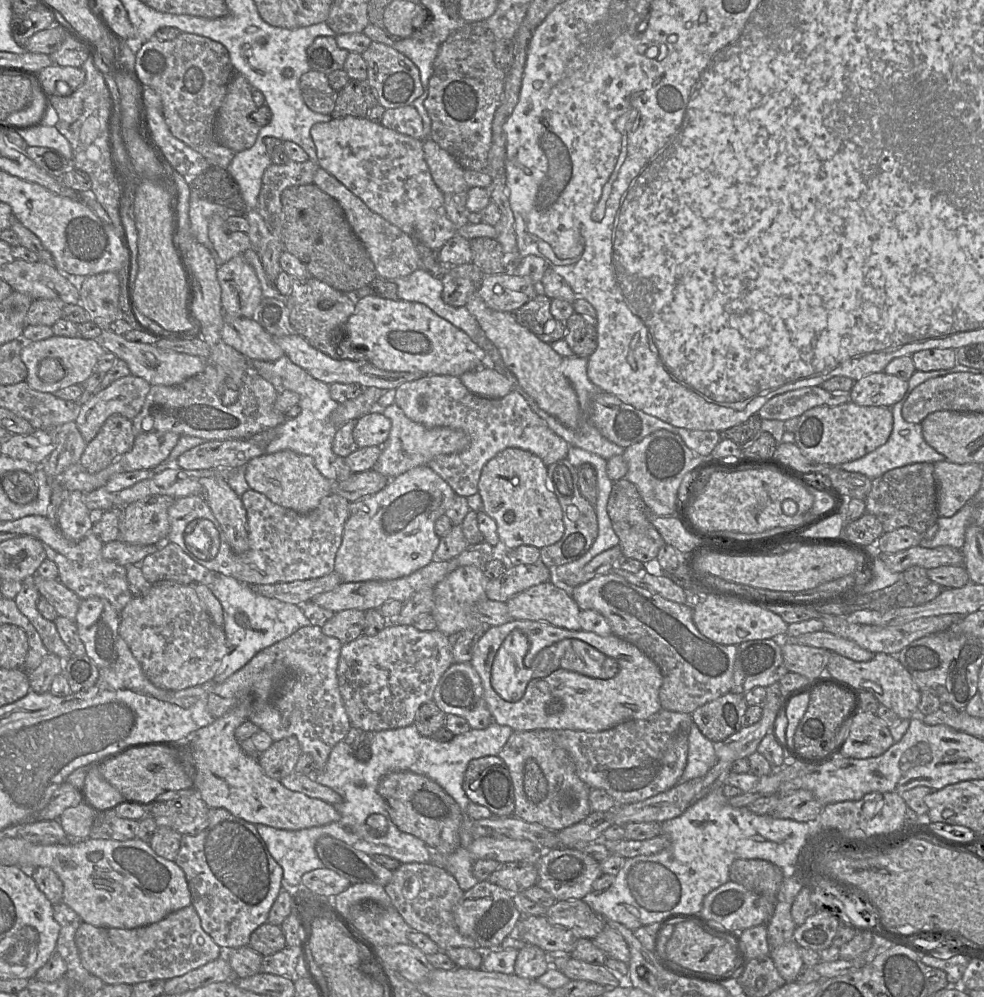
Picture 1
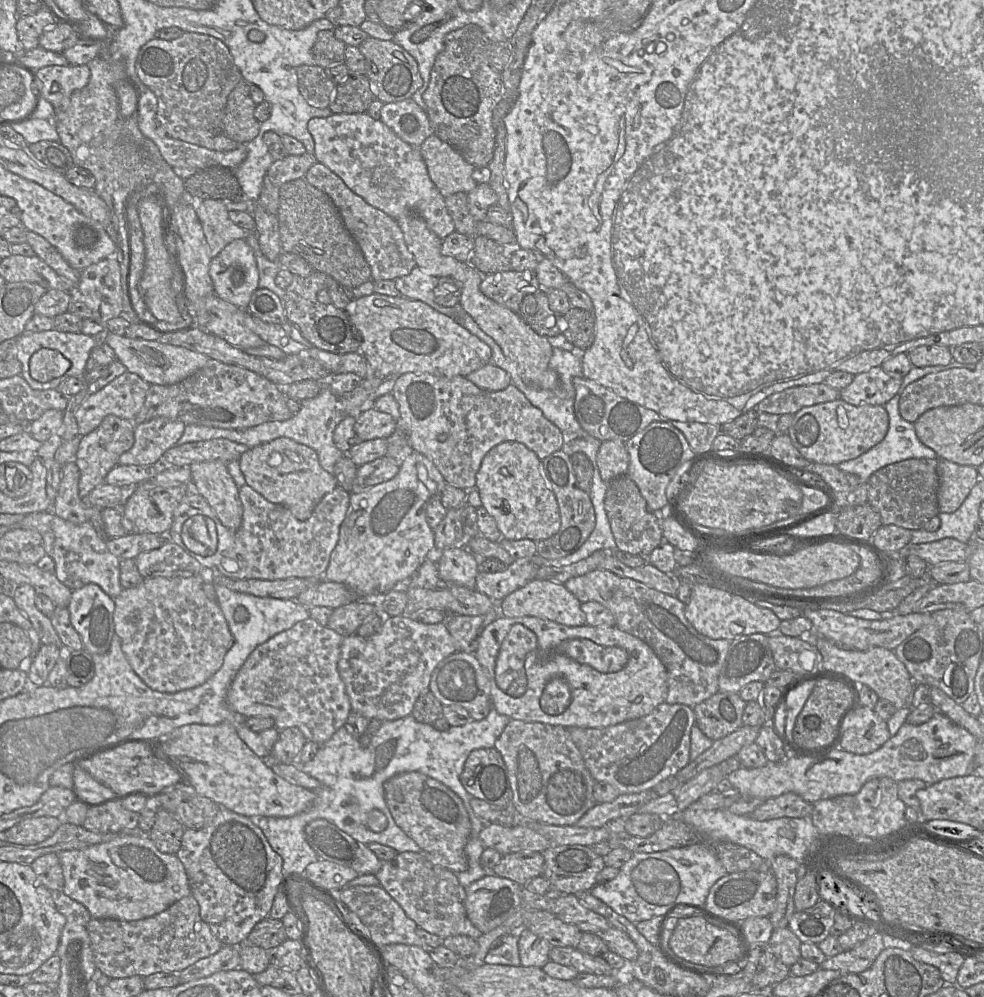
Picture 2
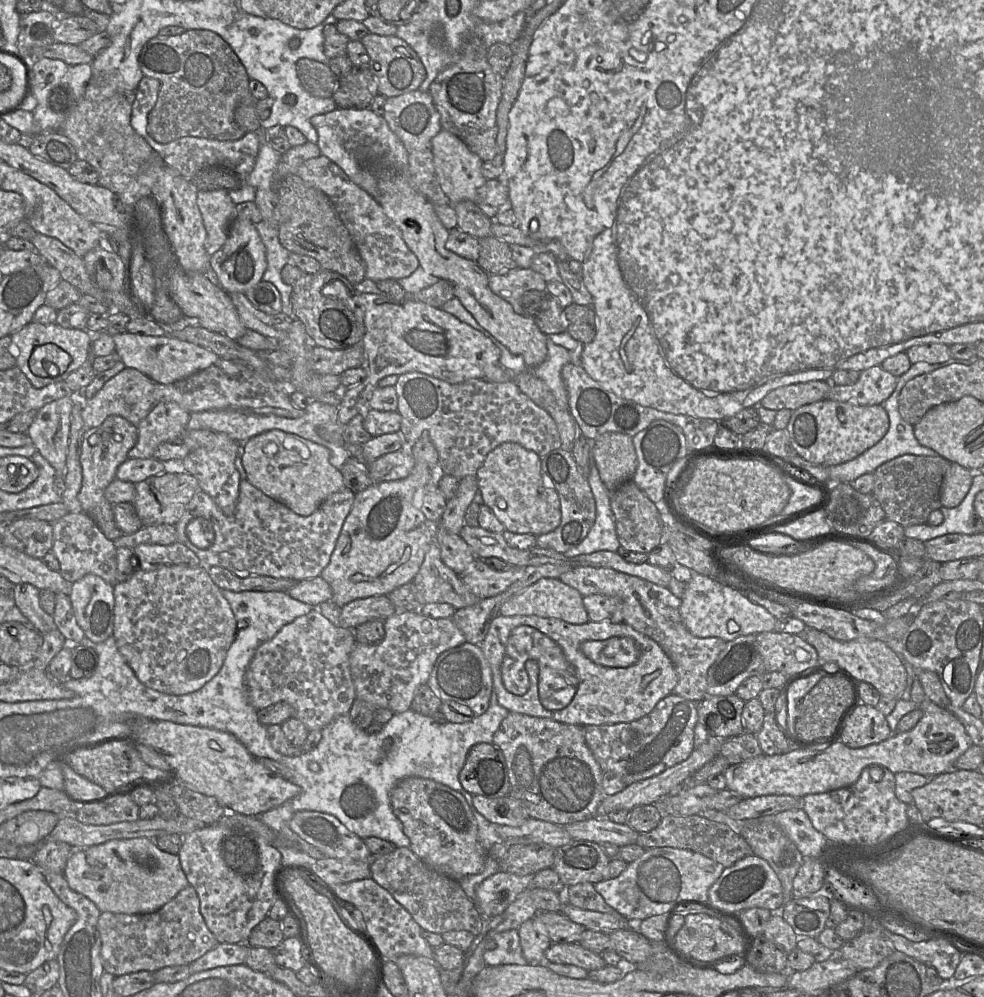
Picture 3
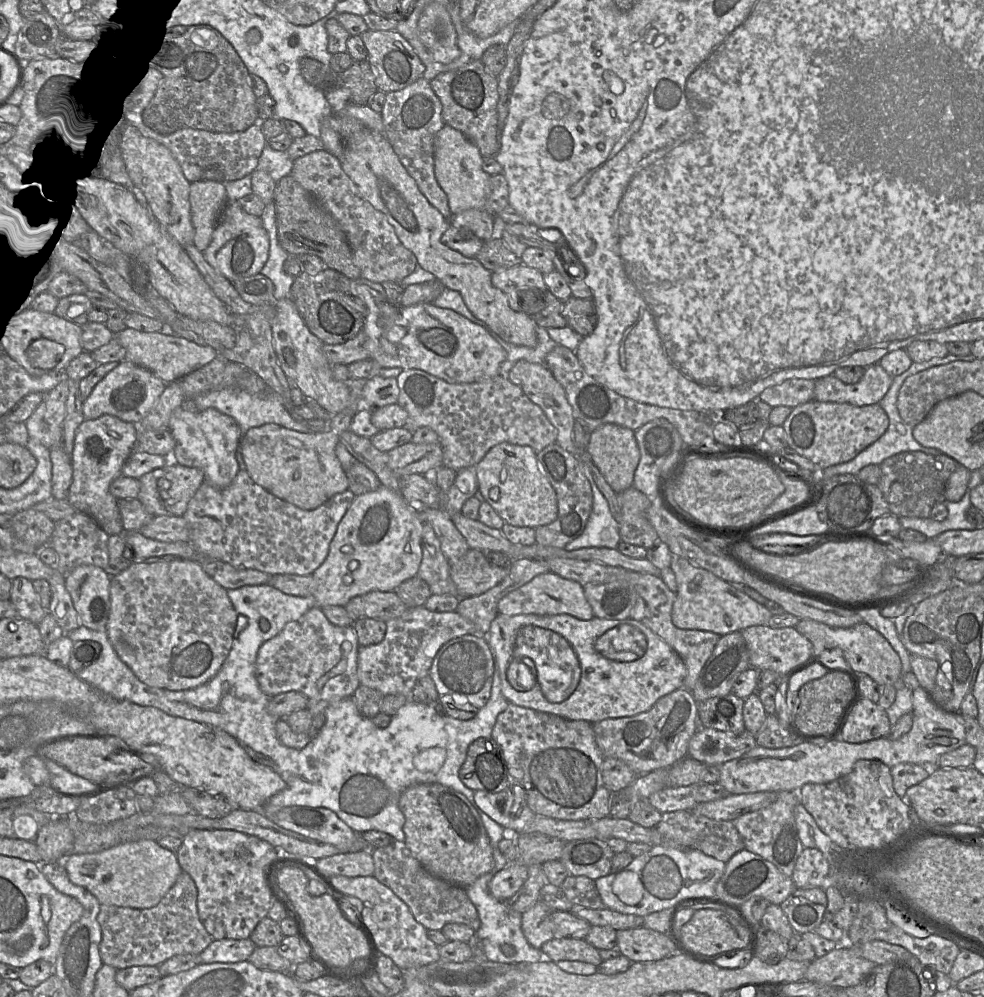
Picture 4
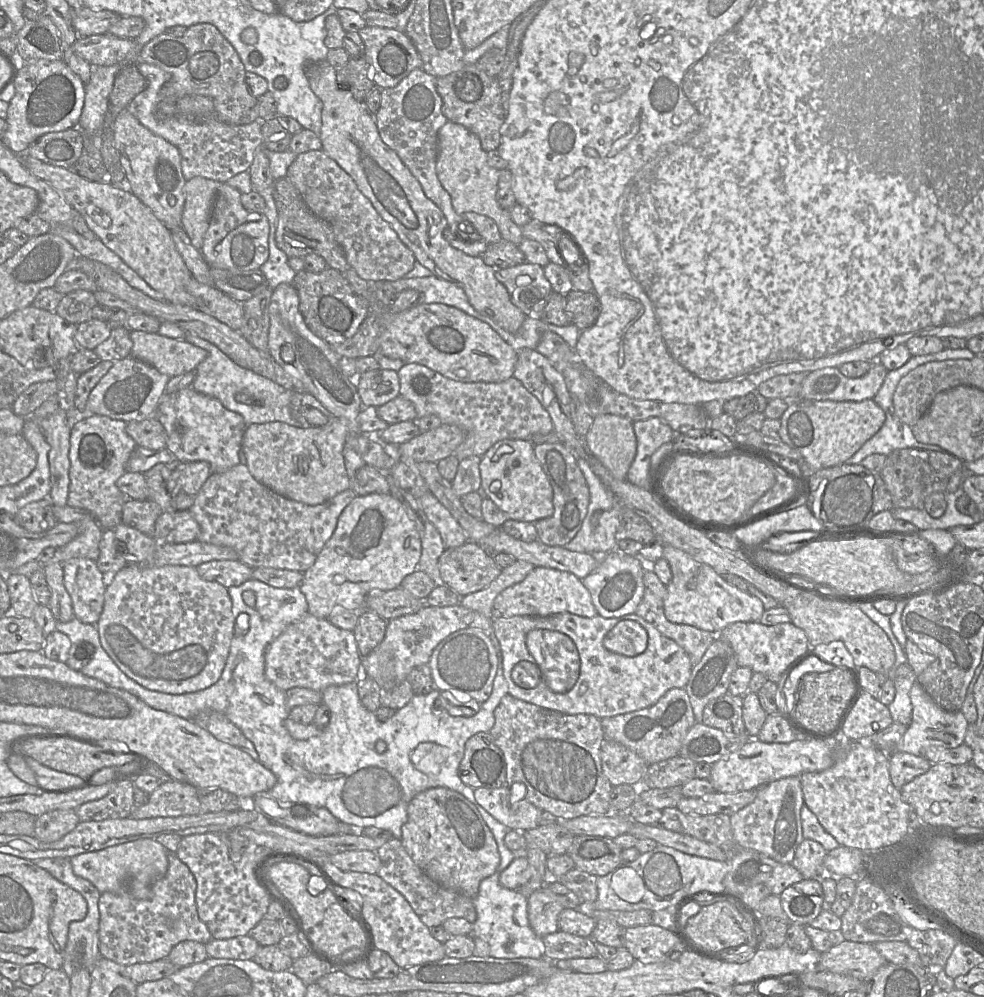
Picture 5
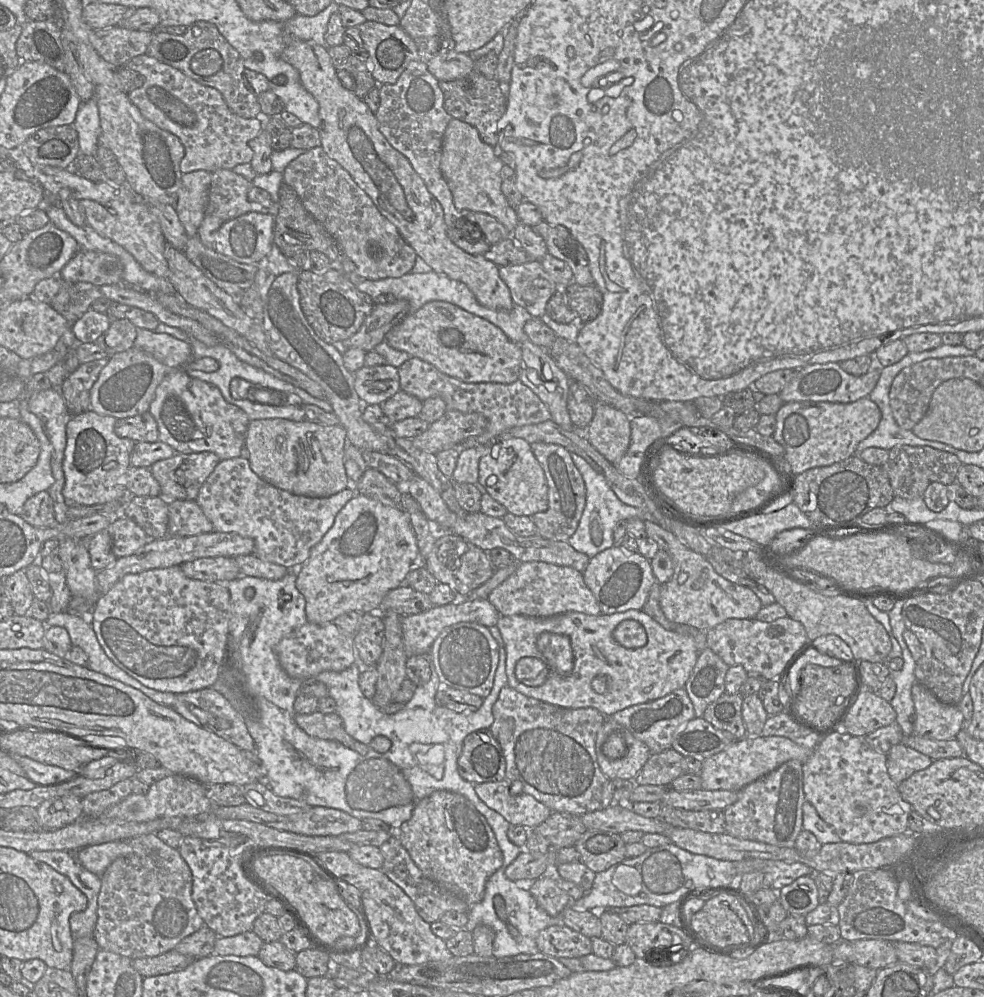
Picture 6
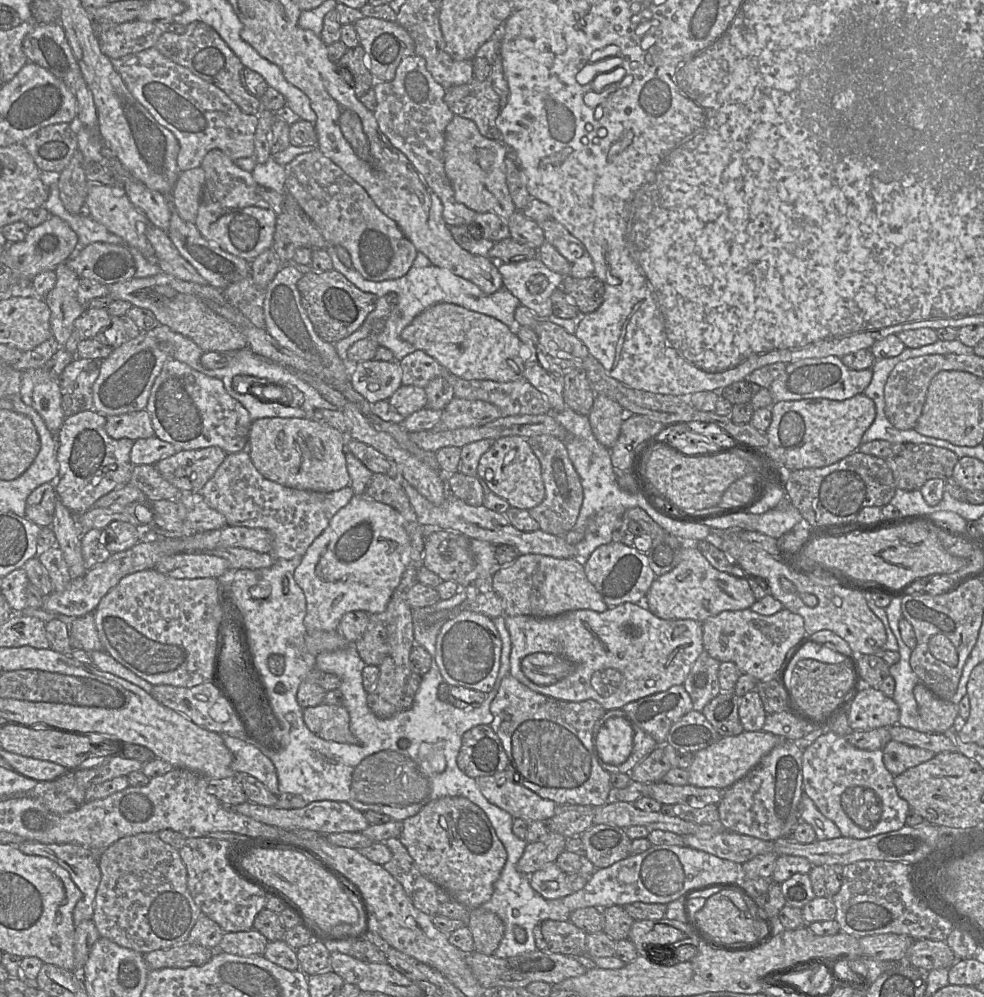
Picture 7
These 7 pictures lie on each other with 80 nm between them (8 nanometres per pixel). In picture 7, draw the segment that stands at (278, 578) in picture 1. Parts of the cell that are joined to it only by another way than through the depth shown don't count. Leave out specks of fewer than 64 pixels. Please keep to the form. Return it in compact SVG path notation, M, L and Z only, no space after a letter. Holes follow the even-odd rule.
M244 451L227 454L200 493L207 504L223 514L229 526L264 528L273 535L275 559L304 556L312 542L327 528L333 516L355 496L350 486L333 492L298 490L263 477Z

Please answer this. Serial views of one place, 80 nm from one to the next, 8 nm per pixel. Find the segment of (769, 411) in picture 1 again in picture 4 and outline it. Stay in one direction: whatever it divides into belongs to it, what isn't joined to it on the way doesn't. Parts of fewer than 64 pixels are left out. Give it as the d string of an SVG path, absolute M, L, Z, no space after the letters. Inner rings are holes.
M793 378L781 384L766 388L759 399L769 406L788 406L794 408L813 400L815 381Z

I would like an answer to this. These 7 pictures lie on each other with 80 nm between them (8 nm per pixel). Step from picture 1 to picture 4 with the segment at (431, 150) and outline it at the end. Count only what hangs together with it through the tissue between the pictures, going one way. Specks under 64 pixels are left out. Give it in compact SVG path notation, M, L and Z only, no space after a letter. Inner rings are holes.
M445 126L434 139L434 163L436 179L446 193L452 215L468 209L485 209L490 195L491 176L483 170L484 157L479 149L463 133Z

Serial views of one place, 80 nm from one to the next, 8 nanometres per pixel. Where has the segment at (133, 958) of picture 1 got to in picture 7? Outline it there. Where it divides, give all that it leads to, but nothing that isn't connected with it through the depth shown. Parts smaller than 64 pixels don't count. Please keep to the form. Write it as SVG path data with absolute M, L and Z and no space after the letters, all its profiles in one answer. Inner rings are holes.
M139 833L104 849L99 867L101 881L92 920L100 937L142 954L185 944L202 912L188 890L179 850L163 842L157 833Z

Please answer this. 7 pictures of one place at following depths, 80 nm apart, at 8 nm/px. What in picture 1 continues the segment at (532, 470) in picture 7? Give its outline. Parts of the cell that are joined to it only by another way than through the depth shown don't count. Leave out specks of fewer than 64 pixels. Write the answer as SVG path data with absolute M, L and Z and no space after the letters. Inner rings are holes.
M507 448L489 460L482 469L478 493L483 511L497 524L500 550L520 545L539 549L558 542L565 530L561 505L551 490L547 466L535 454L520 448Z

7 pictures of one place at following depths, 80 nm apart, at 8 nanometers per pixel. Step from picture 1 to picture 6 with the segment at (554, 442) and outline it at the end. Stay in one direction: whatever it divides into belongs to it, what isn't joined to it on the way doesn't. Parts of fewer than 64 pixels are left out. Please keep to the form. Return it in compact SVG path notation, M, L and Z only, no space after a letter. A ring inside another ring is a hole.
M410 357L398 369L400 390L415 396L420 401L440 397L446 404L446 411L462 413L480 413L487 419L484 432L464 441L459 450L465 447L489 445L499 441L500 435L514 427L537 424L551 419L547 406L520 379L510 384L501 383L465 383L439 371L432 364L417 357Z

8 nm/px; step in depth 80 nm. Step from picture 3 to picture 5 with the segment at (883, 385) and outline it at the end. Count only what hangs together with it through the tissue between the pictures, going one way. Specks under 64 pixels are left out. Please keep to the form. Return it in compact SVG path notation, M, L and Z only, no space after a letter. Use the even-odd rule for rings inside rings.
M874 361L870 370L858 378L844 376L837 367L806 374L799 398L819 401L863 401L873 399L881 388L888 370Z

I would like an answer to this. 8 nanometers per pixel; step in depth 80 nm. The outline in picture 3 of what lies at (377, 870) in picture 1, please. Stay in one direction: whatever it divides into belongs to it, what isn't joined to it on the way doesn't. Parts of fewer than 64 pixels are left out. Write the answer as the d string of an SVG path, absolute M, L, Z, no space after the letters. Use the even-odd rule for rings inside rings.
M311 810L297 811L289 826L302 839L320 850L326 858L371 862L372 854L364 840L331 814Z

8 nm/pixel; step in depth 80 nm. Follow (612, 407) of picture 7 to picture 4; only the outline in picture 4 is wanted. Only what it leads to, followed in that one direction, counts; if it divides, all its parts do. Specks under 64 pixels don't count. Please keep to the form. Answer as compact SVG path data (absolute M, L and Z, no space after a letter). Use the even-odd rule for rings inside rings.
M604 424L591 433L586 453L616 493L633 486L640 460L633 430Z

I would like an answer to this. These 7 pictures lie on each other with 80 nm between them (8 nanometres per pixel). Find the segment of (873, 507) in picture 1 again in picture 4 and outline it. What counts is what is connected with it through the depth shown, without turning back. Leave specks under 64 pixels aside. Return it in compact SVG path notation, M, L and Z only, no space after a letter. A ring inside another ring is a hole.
M921 451L897 453L885 459L880 466L877 484L896 517L928 518L933 506L944 498L945 485L959 463L946 454L932 455Z

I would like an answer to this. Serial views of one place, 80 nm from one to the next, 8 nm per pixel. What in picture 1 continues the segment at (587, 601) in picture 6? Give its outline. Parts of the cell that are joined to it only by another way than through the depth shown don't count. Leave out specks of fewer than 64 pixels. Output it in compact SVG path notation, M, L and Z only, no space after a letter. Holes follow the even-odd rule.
M547 581L534 585L507 602L514 620L547 622L554 626L580 630L580 608L570 590L561 584Z

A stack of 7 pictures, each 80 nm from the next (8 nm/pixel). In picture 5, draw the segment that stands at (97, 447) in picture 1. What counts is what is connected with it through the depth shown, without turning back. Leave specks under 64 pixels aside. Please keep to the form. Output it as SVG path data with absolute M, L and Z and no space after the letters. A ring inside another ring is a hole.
M87 414L70 430L69 492L67 505L83 509L103 529L113 530L122 523L122 509L126 497L117 486L118 479L126 472L126 466L136 443L126 432L127 423L108 416Z

